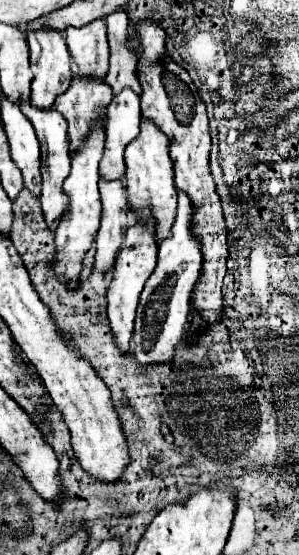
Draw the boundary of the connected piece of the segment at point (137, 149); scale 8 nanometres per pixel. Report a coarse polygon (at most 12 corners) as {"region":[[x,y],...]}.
{"region":[[146,118],[126,148],[126,194],[170,236],[176,186],[168,140]]}

